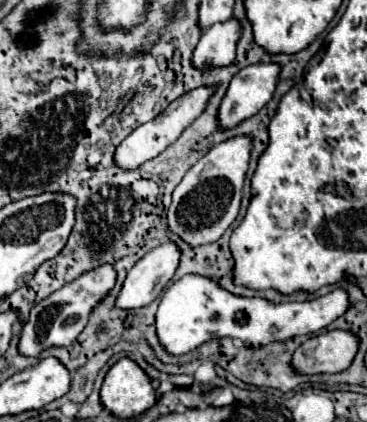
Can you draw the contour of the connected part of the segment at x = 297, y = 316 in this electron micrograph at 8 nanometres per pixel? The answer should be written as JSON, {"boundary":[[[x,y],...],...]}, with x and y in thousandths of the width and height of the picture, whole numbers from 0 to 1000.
{"boundary":[[[501,652],[458,680],[431,742],[425,780],[447,827],[469,841],[501,841],[578,799],[649,799],[670,818],[725,818],[730,808],[779,808],[801,794],[861,789],[932,751],[954,727],[948,694],[910,685],[894,699],[845,713],[736,718],[708,704],[654,704],[594,675],[594,661],[556,652]]]}

